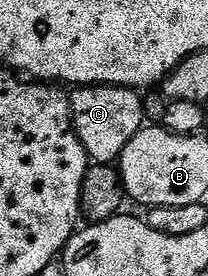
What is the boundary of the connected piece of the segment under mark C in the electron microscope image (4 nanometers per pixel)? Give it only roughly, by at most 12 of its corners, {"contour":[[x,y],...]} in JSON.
{"contour":[[76,87],[72,130],[96,165],[145,126],[141,92]]}

